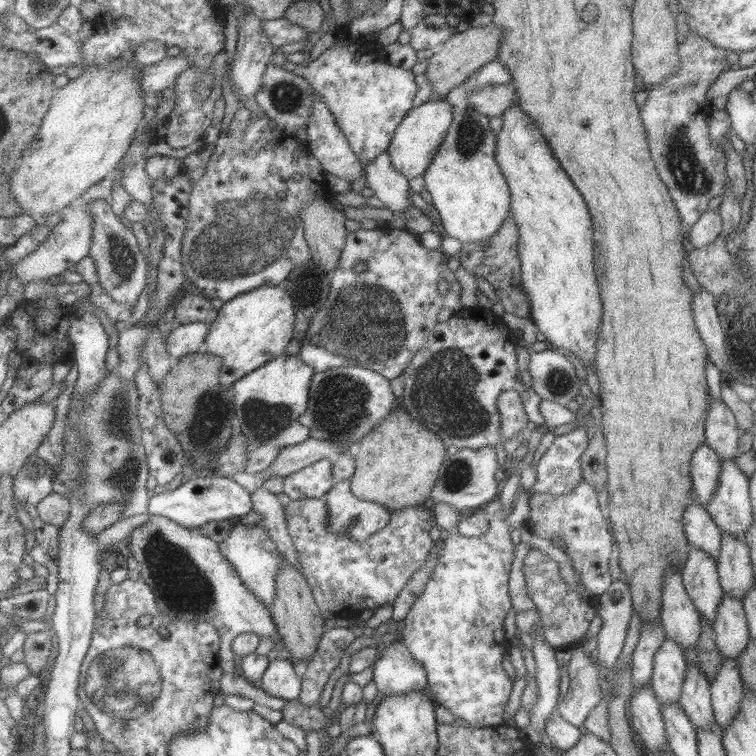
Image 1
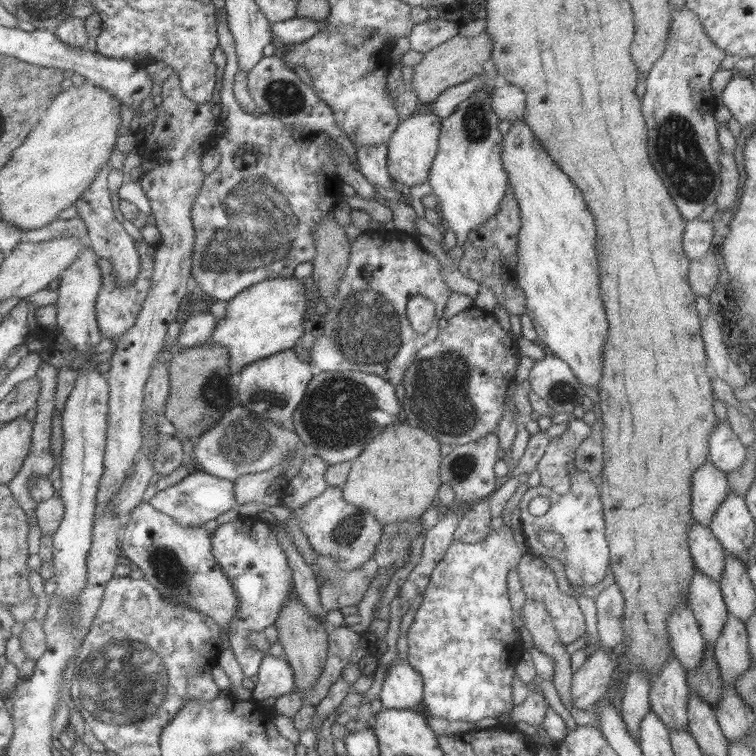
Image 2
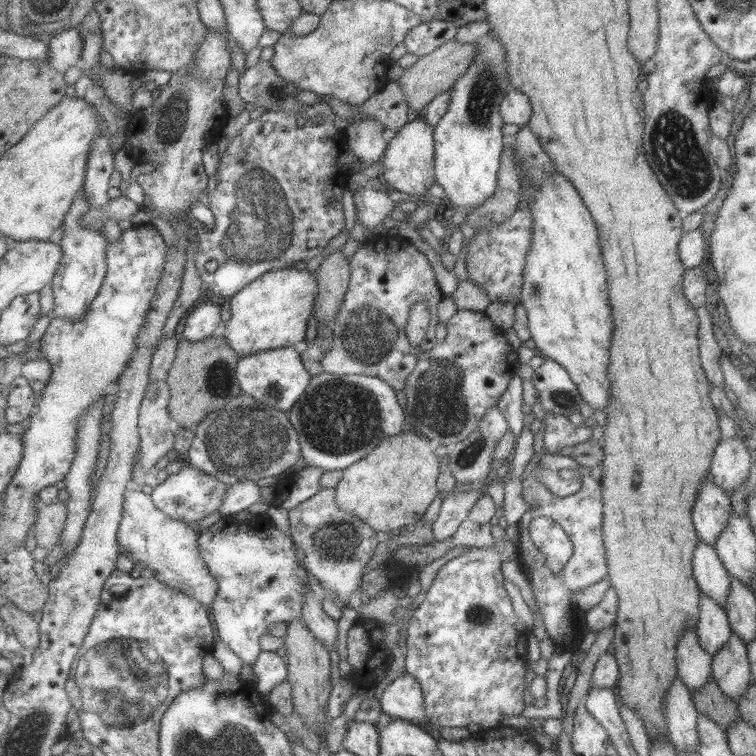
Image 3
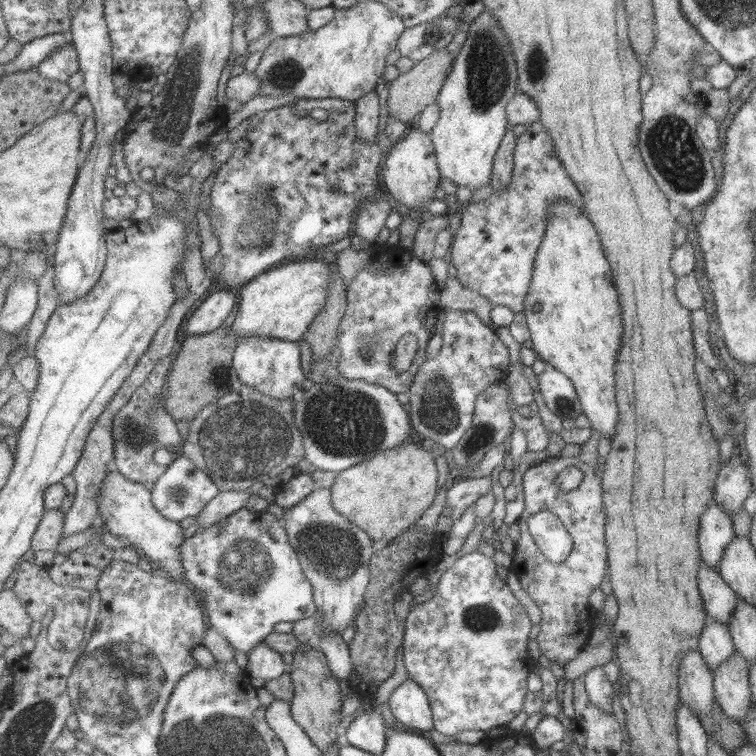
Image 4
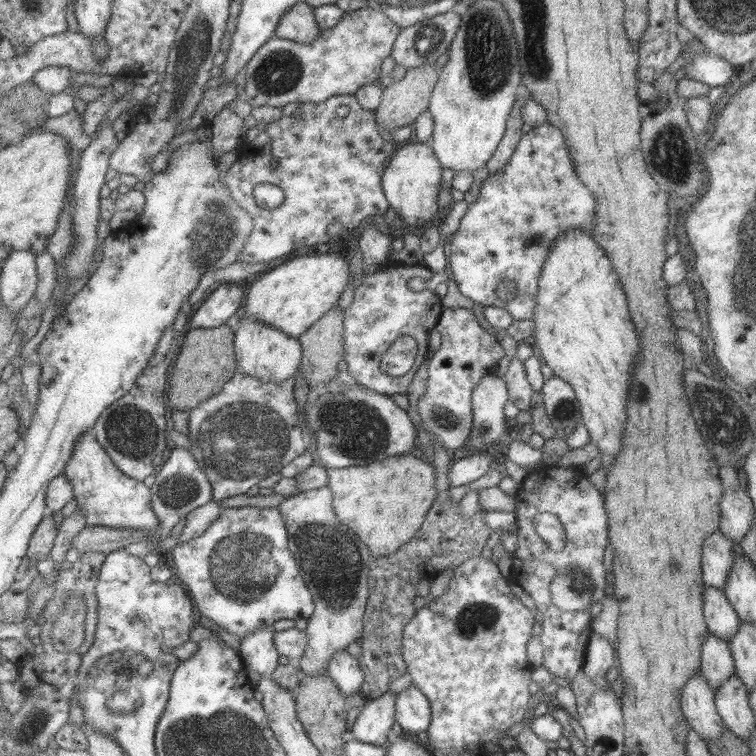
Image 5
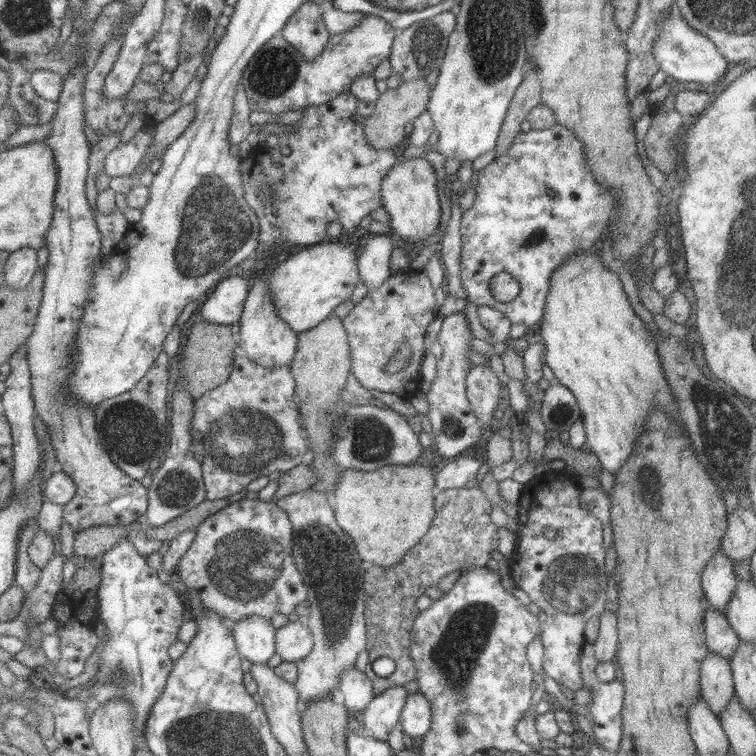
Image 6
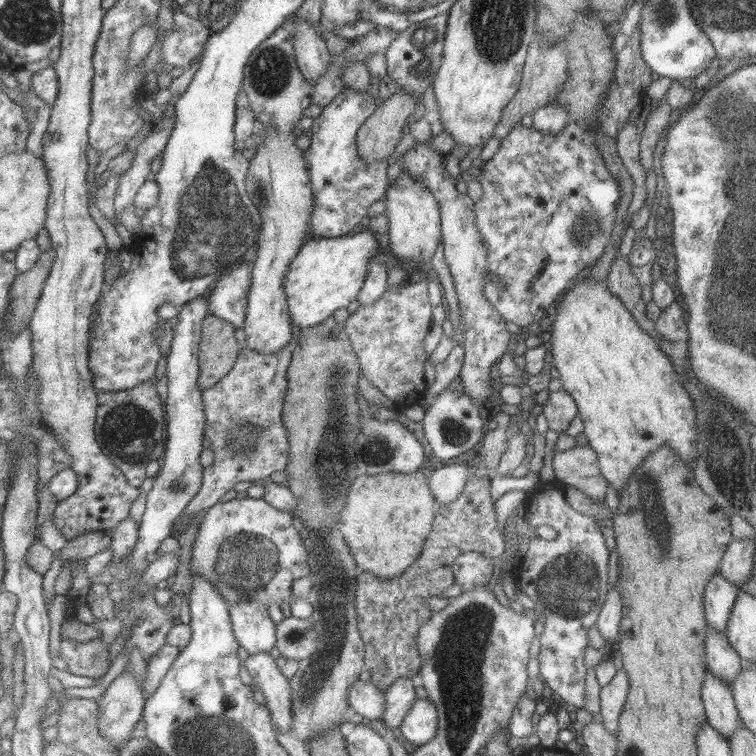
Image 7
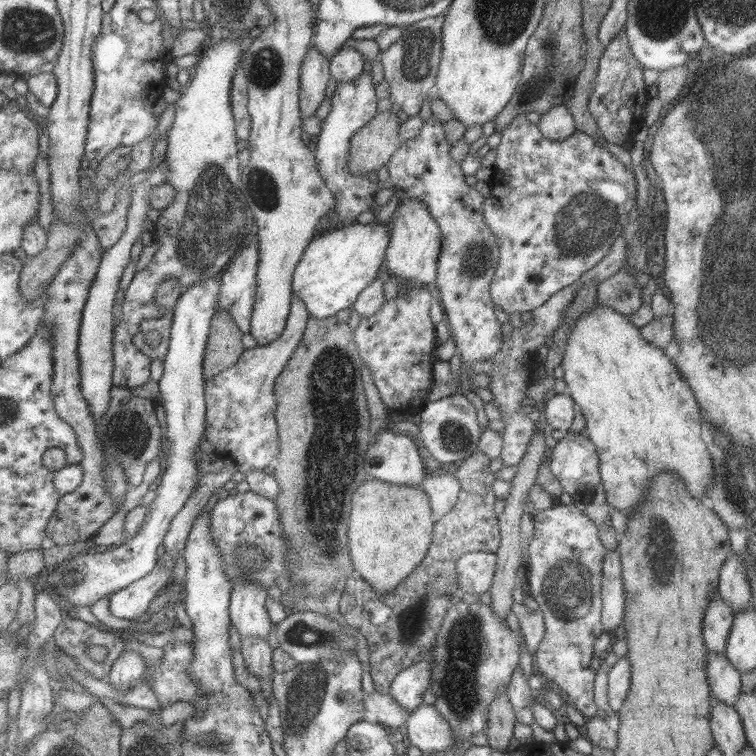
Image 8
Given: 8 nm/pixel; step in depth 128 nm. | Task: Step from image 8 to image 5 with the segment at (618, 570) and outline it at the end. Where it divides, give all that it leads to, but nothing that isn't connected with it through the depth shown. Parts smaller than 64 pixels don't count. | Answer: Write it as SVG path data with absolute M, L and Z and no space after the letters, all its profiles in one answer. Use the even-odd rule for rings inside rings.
M598 634L589 635L584 654L583 672L602 689L609 687L604 674L610 669L616 660L614 648L606 641L606 638Z

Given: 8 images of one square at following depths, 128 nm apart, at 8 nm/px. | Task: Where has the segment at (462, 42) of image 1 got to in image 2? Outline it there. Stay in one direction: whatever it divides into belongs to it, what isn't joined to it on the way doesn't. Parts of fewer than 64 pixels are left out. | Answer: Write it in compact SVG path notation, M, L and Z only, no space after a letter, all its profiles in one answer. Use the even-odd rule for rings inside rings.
M486 31L480 32L477 36L461 36L457 34L429 49L422 59L412 67L410 84L419 106L427 106L433 103L440 92L450 86L461 84L476 75L479 75L489 65L489 58L492 52L492 40Z

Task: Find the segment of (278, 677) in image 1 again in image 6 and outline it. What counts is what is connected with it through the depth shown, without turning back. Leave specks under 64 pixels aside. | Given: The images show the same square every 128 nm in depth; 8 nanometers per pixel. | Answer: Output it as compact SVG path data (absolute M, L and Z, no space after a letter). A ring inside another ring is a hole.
M253 615L232 623L238 649L252 664L266 663L278 654L278 628L272 619Z

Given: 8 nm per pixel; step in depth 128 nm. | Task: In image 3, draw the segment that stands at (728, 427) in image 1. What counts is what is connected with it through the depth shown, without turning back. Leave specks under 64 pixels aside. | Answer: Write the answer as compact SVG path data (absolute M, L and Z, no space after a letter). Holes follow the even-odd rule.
M721 436L715 445L708 474L728 497L731 497L735 488L746 482L751 468L750 456L746 441L738 436L732 436L731 439Z

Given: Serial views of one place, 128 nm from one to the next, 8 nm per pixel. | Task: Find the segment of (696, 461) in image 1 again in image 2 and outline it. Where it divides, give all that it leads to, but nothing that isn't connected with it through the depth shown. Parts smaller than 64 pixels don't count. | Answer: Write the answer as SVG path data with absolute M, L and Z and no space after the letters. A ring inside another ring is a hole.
M708 460L693 472L691 478L690 515L701 526L709 526L716 508L728 495L725 473L717 470Z

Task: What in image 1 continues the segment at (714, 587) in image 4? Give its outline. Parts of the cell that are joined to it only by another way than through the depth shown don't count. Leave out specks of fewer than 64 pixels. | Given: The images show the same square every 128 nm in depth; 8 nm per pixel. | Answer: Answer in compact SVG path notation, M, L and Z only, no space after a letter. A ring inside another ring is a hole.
M693 495L682 516L683 532L690 548L698 548L716 561L722 534L704 508Z

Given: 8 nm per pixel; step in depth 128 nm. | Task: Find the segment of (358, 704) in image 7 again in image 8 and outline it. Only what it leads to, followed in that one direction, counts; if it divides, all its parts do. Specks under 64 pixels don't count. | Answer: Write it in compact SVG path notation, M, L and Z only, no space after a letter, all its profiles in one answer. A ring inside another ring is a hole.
M374 690L366 695L364 703L367 713L373 714L381 725L387 725L392 729L405 725L410 715L410 710L399 706L389 693L381 694Z

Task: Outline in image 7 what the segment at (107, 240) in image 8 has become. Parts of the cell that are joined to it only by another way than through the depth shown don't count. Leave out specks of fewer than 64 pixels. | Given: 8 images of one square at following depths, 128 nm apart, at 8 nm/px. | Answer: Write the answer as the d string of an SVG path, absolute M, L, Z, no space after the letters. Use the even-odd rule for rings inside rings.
M177 114L163 118L158 124L155 124L156 130L137 147L138 154L132 167L127 173L121 174L119 184L117 184L117 194L113 196L118 220L121 220L123 212L129 206L134 206L140 188L148 181L148 176L151 176L149 172L151 172L151 164L153 164L155 156L163 155L173 132L176 117Z

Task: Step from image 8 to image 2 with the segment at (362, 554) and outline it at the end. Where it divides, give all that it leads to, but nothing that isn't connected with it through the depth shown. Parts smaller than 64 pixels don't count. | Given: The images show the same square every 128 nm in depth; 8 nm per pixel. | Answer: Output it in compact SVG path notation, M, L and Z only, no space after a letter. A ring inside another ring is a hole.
M404 421L397 426L386 426L379 437L371 439L371 446L352 461L352 469L344 489L344 498L360 510L366 510L379 524L395 524L418 518L427 508L435 505L440 485L440 443L423 428L409 426Z

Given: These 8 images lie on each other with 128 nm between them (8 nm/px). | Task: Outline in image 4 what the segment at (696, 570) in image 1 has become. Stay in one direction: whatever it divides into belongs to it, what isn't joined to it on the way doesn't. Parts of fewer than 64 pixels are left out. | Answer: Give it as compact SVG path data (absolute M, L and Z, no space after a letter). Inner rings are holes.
M708 618L699 635L698 651L706 667L713 672L734 652L728 627Z

